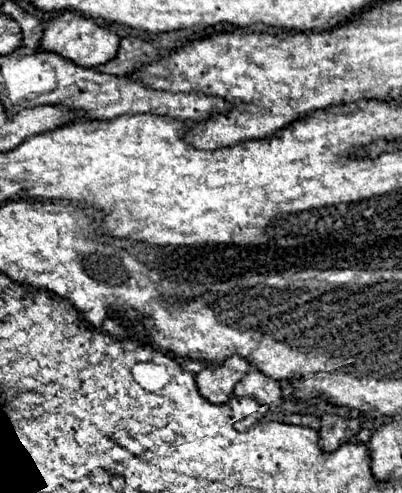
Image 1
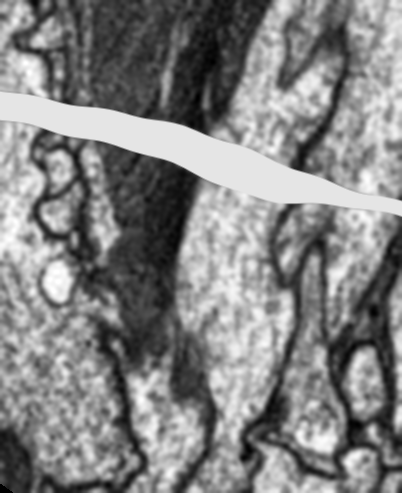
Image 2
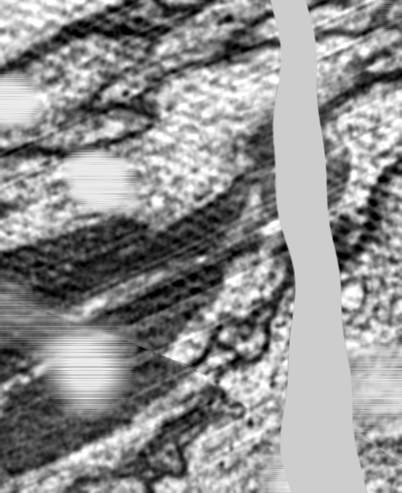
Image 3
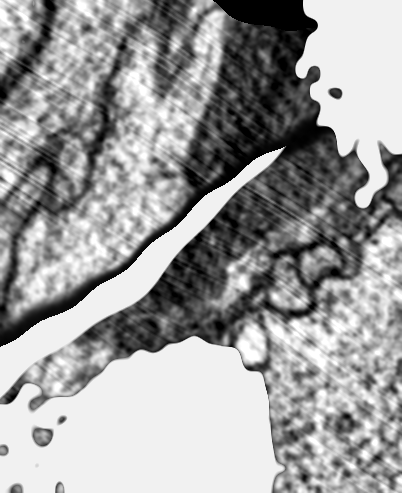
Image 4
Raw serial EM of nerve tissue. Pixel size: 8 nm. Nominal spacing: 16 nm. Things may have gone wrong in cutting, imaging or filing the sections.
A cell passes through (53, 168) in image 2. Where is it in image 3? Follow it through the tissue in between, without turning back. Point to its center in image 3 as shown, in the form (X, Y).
(215, 361)

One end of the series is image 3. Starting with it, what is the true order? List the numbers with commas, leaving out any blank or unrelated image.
3, 1, 4, 2

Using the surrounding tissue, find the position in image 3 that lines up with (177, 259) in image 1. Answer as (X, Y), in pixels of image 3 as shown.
(219, 214)

